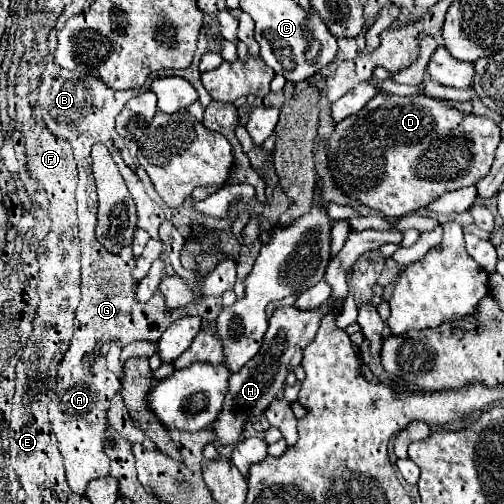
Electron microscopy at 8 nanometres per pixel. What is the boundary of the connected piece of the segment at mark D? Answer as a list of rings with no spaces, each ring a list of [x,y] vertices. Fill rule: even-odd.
[[[378,94],[360,112],[336,124],[328,144],[330,170],[336,184],[362,204],[382,212],[382,216],[398,218],[428,206],[444,192],[460,190],[484,178],[494,160],[494,144],[500,144],[500,128],[486,116],[466,114],[448,104],[448,100],[430,96],[398,96]]]

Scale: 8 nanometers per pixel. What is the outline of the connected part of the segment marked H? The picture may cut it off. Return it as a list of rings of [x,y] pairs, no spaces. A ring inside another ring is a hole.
[[[324,302],[318,310],[298,310],[294,306],[286,306],[286,308],[278,308],[272,314],[260,354],[256,354],[256,358],[252,358],[240,372],[230,376],[230,390],[224,400],[224,408],[218,416],[218,420],[214,422],[216,438],[224,446],[236,442],[240,432],[244,430],[246,422],[256,418],[258,414],[262,414],[272,404],[276,394],[284,388],[286,374],[300,364],[304,348],[312,342],[318,326],[320,326],[320,318],[328,312],[328,306],[330,306],[330,302]]]

